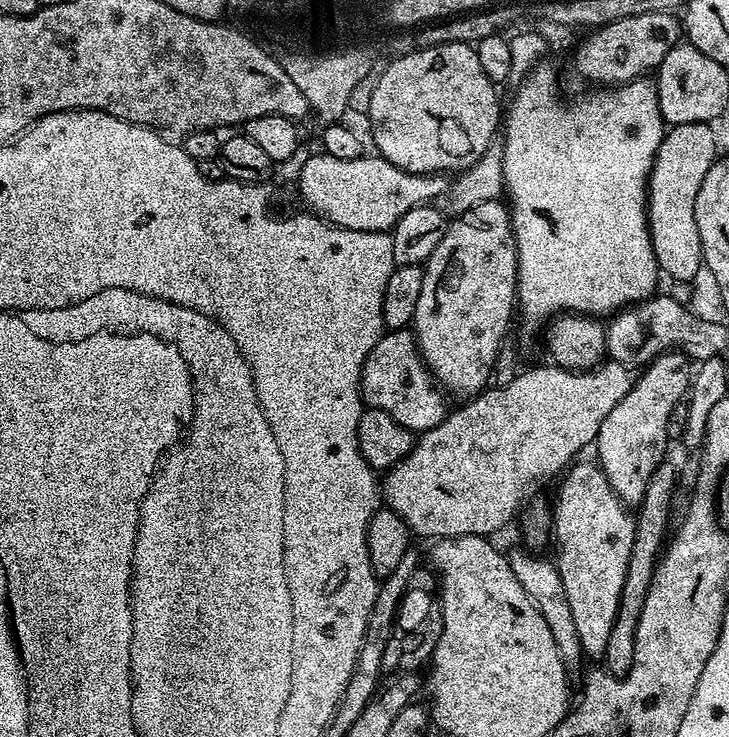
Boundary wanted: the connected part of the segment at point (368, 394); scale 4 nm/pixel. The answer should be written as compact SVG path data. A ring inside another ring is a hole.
M408 328L385 331L374 350L370 350L362 366L360 394L367 407L390 414L394 422L402 422L402 426L406 426L414 434L438 426L450 411L450 404L444 401L445 393L420 356L415 331Z

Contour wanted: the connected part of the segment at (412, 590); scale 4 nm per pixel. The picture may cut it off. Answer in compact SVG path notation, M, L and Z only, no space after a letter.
M424 566L417 568L416 573L412 575L414 586L409 587L405 592L399 615L420 617L410 624L397 623L393 628L390 642L386 642L386 654L382 654L382 666L385 673L412 674L420 670L416 668L422 667L423 669L431 661L434 650L438 646L438 638L442 634L442 622L444 621L444 614L440 611L440 601L437 593L433 591L437 580L437 573Z

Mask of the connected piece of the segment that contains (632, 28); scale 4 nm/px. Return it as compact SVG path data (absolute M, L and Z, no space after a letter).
M671 11L638 14L589 31L576 48L577 74L592 86L615 86L655 73L668 51L681 43L682 24L674 16Z

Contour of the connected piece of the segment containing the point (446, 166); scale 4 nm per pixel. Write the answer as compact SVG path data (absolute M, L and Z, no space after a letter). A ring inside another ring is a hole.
M471 43L466 44L439 44L426 50L411 52L405 56L396 56L388 69L380 72L378 82L374 86L374 94L370 98L370 110L366 113L366 120L372 123L372 140L376 143L375 151L389 160L394 166L414 174L426 175L428 173L459 174L482 158L486 149L492 147L498 136L498 129L502 124L502 104L496 97L497 85L490 78L486 78L486 70L482 70L482 62L478 62L478 54Z

